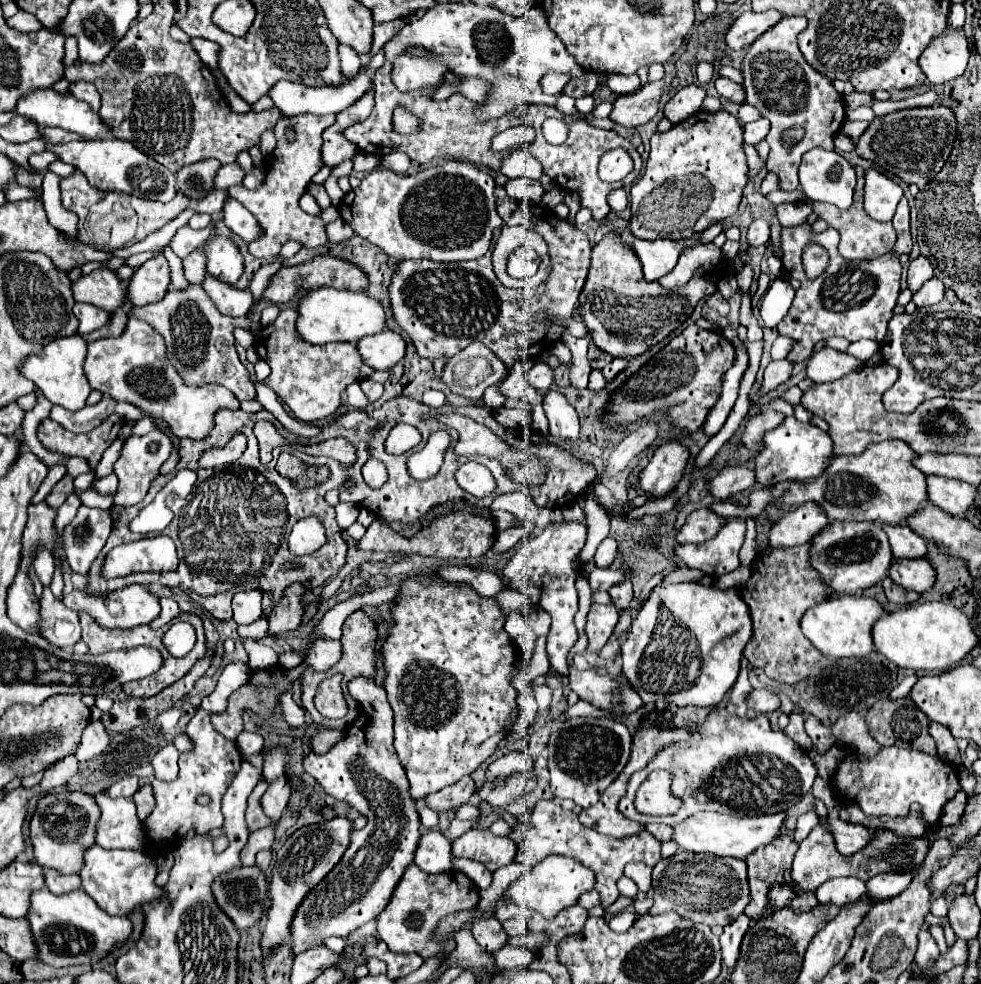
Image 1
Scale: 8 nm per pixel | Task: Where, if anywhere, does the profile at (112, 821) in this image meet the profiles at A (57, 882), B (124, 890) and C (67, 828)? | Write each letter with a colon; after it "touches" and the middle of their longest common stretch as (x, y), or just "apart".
A: apart
B: touches (121, 848)
C: touches (98, 818)

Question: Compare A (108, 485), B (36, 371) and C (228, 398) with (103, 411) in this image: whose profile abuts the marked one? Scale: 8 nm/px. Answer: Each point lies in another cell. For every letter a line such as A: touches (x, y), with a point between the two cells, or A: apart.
A: apart
B: touches (68, 409)
C: touches (127, 402)

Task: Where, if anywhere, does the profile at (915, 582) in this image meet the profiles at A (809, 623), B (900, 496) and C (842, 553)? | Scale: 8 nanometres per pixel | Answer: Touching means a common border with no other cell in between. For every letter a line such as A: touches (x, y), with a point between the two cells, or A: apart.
A: apart
B: apart
C: touches (889, 567)

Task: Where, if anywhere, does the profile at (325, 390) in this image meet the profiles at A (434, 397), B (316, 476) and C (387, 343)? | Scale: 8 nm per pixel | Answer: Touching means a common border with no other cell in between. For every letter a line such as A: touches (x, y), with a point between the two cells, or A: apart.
A: apart
B: apart
C: touches (362, 359)

